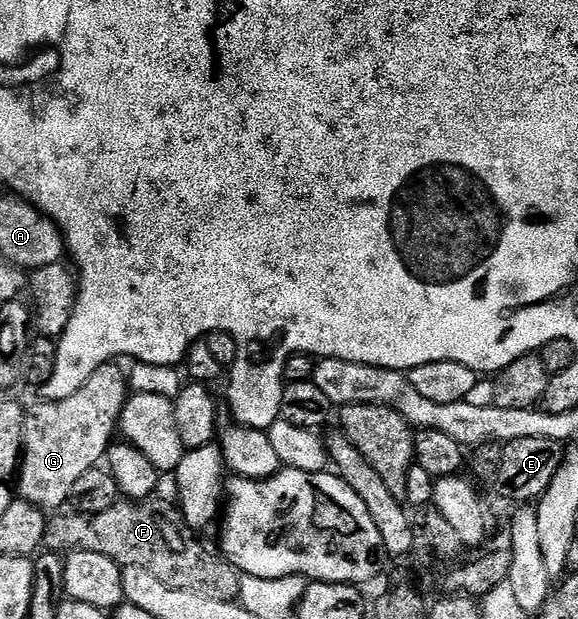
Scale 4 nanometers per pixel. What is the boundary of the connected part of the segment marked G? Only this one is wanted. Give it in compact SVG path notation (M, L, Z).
M119 365L99 366L94 376L90 376L90 380L86 380L86 384L82 384L74 396L66 396L66 400L57 402L37 401L37 406L25 413L22 461L18 466L18 494L23 501L45 512L59 511L63 507L60 505L68 502L68 493L70 488L74 488L74 483L83 474L101 465L120 425L122 408L130 397L129 375L116 366Z

